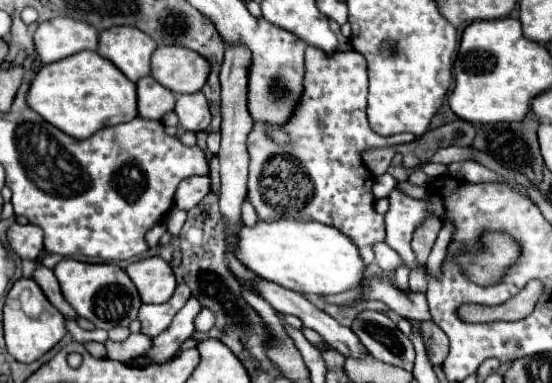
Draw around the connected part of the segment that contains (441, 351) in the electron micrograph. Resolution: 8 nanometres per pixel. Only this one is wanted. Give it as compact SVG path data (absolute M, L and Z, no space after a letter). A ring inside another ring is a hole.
M418 322L426 354L432 366L440 366L448 356L448 336L434 322Z

